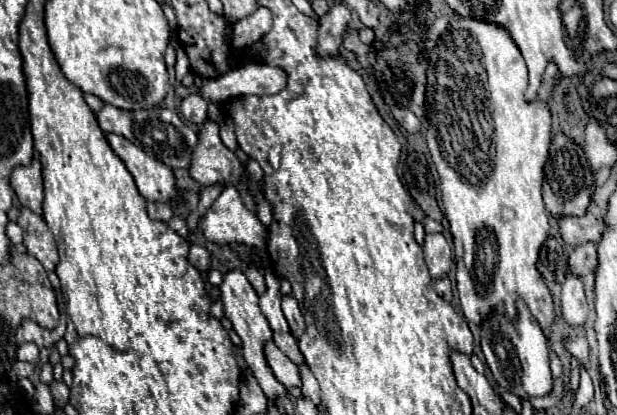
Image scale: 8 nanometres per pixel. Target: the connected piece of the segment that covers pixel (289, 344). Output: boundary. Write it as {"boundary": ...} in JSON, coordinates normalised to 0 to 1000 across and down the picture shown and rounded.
{"boundary":[[[446,800],[442,805],[442,824],[449,829],[449,839],[468,863],[468,867],[475,867],[478,877],[491,877],[494,867],[491,867],[491,853],[485,848],[485,834],[478,829],[478,814],[472,810],[472,805],[452,805],[452,800]]]}

